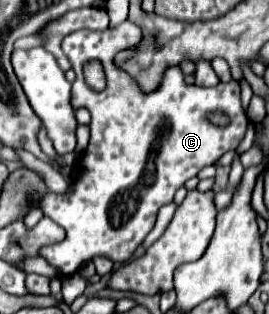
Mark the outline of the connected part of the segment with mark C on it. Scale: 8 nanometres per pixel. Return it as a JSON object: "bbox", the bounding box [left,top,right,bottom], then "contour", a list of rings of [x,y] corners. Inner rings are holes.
{"bbox":[38,20,248,276],"contour":[[[128,20],[114,30],[104,30],[104,32],[76,30],[62,40],[62,50],[68,56],[72,70],[76,72],[76,80],[72,84],[72,104],[74,108],[86,106],[92,114],[90,144],[84,150],[82,162],[78,162],[78,166],[84,168],[86,172],[76,180],[72,192],[66,192],[66,194],[48,192],[44,202],[38,204],[44,210],[44,216],[52,218],[62,228],[66,228],[66,238],[62,242],[40,250],[40,256],[46,258],[52,266],[60,268],[62,274],[66,276],[78,272],[82,264],[98,256],[106,256],[112,262],[130,260],[134,250],[144,242],[148,232],[154,228],[158,210],[164,204],[170,204],[176,190],[186,180],[194,178],[200,168],[214,164],[224,152],[238,148],[248,128],[248,118],[244,114],[242,102],[238,100],[240,94],[210,94],[212,88],[186,84],[180,66],[166,68],[162,74],[162,82],[156,90],[142,92],[138,80],[132,78],[126,70],[120,70],[120,66],[116,66],[112,60],[118,52],[130,50],[132,46],[136,48],[140,42],[142,42],[142,30]],[[92,58],[98,58],[106,72],[108,84],[102,92],[90,90],[82,76],[82,64]],[[216,112],[222,112],[228,118],[226,126],[214,126],[208,120],[208,116]]]}

